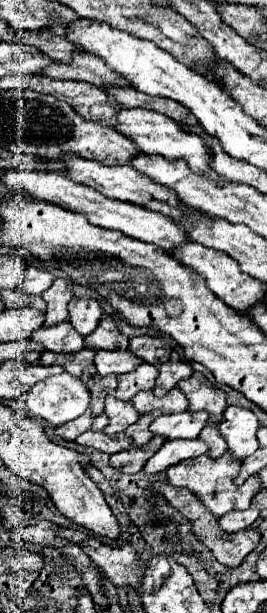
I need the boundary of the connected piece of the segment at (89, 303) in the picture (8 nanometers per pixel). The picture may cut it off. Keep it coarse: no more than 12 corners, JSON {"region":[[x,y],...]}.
{"region":[[98,296],[72,298],[70,322],[88,336],[104,310]]}

